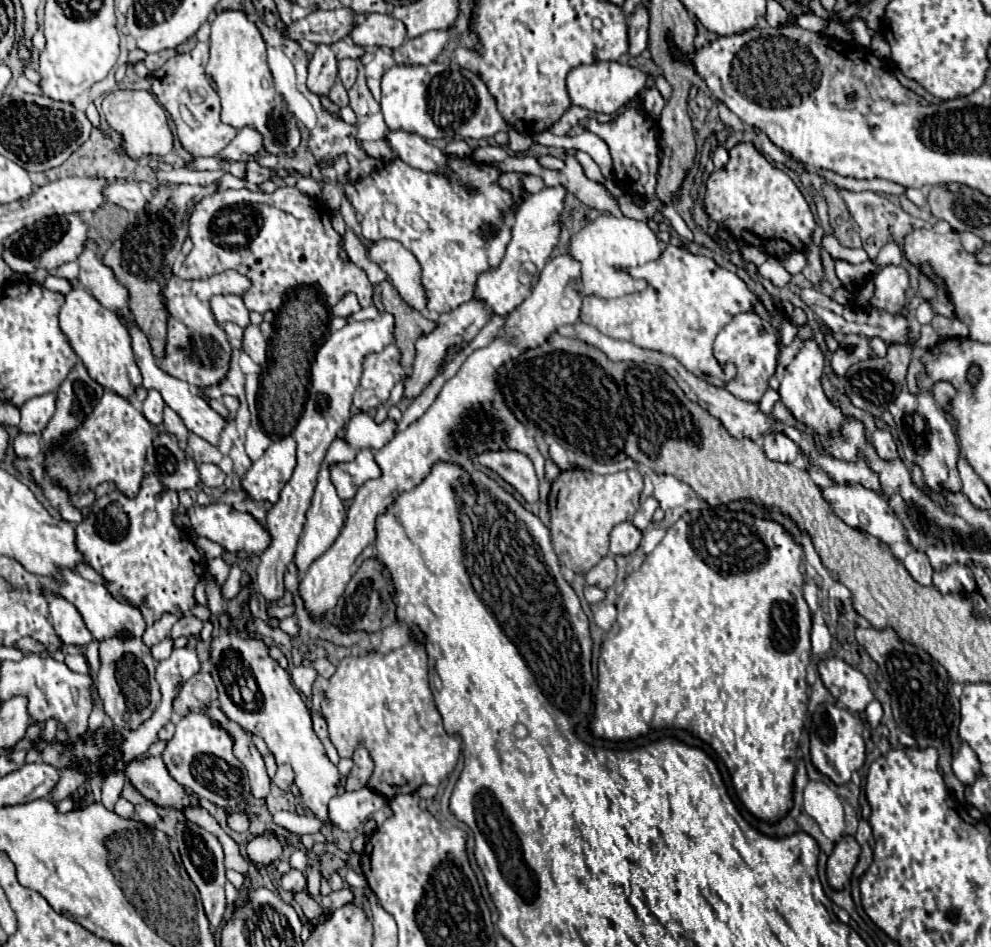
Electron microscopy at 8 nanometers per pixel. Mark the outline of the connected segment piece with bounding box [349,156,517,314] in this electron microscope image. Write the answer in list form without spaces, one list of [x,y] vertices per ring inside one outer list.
[[[451,156],[447,162],[445,174],[423,172],[411,168],[401,158],[389,160],[383,168],[371,172],[367,178],[355,182],[355,194],[349,198],[353,208],[363,216],[361,228],[365,240],[393,238],[399,240],[421,264],[423,270],[423,288],[427,294],[427,310],[429,312],[451,312],[459,304],[473,298],[475,284],[479,274],[497,268],[501,258],[505,256],[505,248],[511,240],[511,228],[505,222],[509,208],[517,202],[509,190],[497,184],[499,168],[493,164],[479,164],[471,158]]]

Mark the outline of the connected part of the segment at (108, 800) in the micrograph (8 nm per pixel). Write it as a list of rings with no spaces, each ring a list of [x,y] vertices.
[[[119,772],[115,776],[109,776],[105,782],[103,782],[103,792],[101,792],[101,804],[107,808],[107,810],[113,810],[121,790],[123,790],[123,782],[125,778],[119,776]]]

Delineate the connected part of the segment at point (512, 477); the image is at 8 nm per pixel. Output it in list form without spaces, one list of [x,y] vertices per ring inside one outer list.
[[[485,450],[477,458],[483,466],[495,470],[503,480],[515,486],[515,490],[521,492],[527,502],[539,500],[537,474],[527,454],[515,450]]]

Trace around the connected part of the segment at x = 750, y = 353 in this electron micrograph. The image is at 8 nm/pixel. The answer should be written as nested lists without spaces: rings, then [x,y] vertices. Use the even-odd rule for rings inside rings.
[[[741,312],[733,316],[733,320],[717,334],[713,350],[715,350],[715,358],[721,364],[733,362],[737,366],[737,376],[731,382],[727,382],[725,388],[733,396],[747,396],[747,402],[759,402],[765,390],[769,388],[769,378],[775,374],[775,366],[777,366],[779,346],[773,326],[755,312]]]

